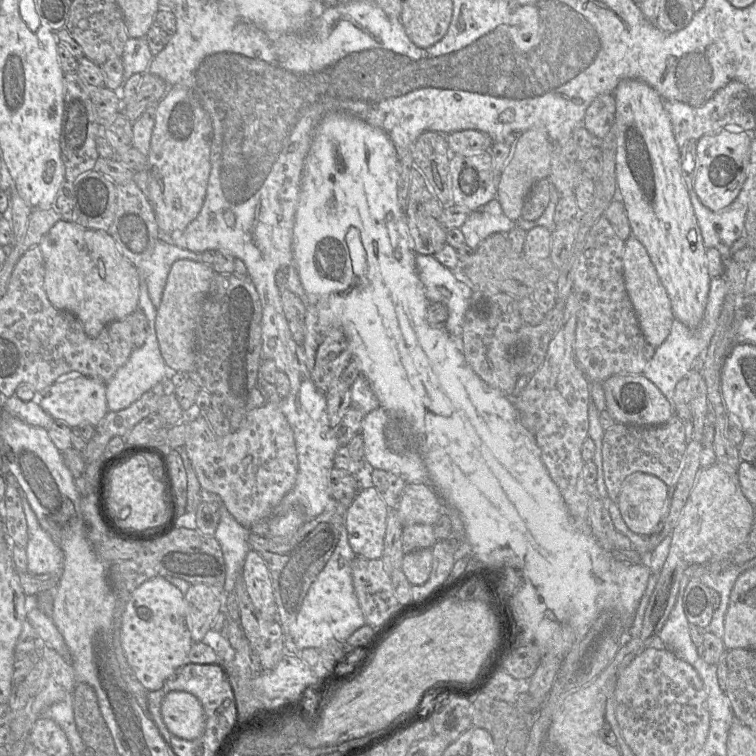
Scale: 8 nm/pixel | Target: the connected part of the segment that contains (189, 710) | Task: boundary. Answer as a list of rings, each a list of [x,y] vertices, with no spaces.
[[[169,692],[162,701],[161,714],[169,732],[181,739],[193,741],[205,731],[204,709],[189,692]]]

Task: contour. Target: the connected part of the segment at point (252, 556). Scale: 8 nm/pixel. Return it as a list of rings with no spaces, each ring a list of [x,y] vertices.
[[[255,550],[247,553],[242,576],[251,601],[262,617],[265,620],[277,619],[271,575],[264,559]]]

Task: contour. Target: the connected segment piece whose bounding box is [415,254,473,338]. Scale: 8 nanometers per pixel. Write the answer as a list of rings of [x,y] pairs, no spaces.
[[[417,254],[416,270],[430,303],[443,303],[448,317],[443,328],[454,338],[462,338],[465,314],[473,293],[471,285],[457,279],[434,255]]]

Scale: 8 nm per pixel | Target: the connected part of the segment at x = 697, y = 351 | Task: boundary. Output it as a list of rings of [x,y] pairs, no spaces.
[[[723,275],[711,278],[707,305],[703,318],[696,328],[689,328],[674,319],[672,328],[667,339],[655,350],[655,353],[646,366],[642,375],[650,380],[666,397],[675,414],[674,390],[676,384],[685,378],[693,369],[693,362],[697,358],[705,361],[706,349],[709,346],[712,336],[718,324],[718,318],[726,295],[726,281]]]

